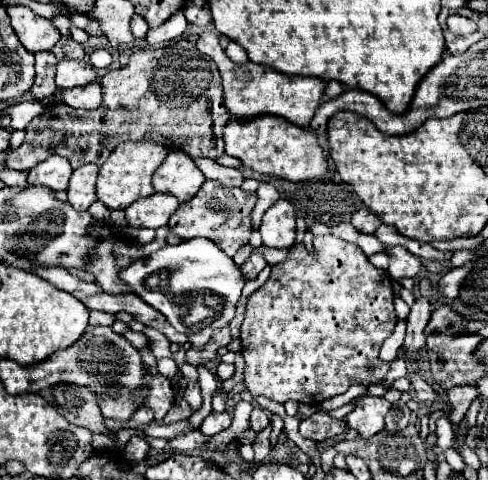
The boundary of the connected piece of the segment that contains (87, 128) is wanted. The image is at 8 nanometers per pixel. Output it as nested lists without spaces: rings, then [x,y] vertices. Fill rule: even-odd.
[[[174,44],[140,50],[130,56],[128,66],[108,70],[100,84],[104,102],[93,111],[91,120],[80,122],[78,116],[56,118],[50,115],[47,107],[40,118],[34,118],[28,124],[24,142],[6,154],[6,168],[28,172],[52,154],[68,158],[72,168],[88,162],[102,166],[108,154],[126,140],[146,140],[170,150],[184,150],[188,156],[204,156],[212,160],[224,154],[222,130],[230,116],[224,106],[218,68],[214,60],[202,56],[196,46],[180,48]]]

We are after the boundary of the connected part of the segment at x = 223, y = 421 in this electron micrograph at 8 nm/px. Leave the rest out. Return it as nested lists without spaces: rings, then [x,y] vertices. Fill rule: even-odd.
[[[212,412],[212,414],[202,422],[200,432],[206,434],[206,436],[214,436],[214,434],[226,430],[226,428],[230,426],[230,422],[232,422],[232,418],[230,418],[228,412]]]

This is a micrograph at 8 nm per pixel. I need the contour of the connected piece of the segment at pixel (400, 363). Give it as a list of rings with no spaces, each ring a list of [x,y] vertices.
[[[400,348],[400,354],[402,358],[390,362],[390,374],[386,374],[386,379],[384,379],[384,386],[391,387],[396,378],[400,376],[406,376],[408,374],[408,364],[406,364],[406,358],[404,358],[404,350]]]

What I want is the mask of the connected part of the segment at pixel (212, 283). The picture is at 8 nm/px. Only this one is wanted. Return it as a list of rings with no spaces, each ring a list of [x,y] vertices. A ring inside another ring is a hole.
[[[194,238],[194,240],[186,240],[180,242],[176,246],[164,246],[144,258],[138,258],[136,262],[132,262],[130,266],[126,266],[124,270],[118,272],[118,278],[130,286],[130,290],[140,296],[146,304],[150,304],[152,308],[156,308],[158,312],[162,312],[166,316],[166,320],[178,330],[178,332],[186,332],[188,326],[184,326],[184,318],[188,316],[188,302],[190,302],[190,294],[194,292],[210,292],[218,298],[222,298],[222,310],[218,312],[218,316],[212,322],[212,328],[222,328],[226,326],[232,318],[234,318],[234,310],[236,310],[236,302],[240,298],[240,292],[244,288],[244,280],[240,276],[240,268],[234,264],[232,258],[228,258],[222,250],[218,250],[216,244],[212,244],[206,238]],[[162,272],[166,272],[166,278],[160,280],[160,284],[154,290],[148,290],[146,278],[156,274],[160,276]]]

